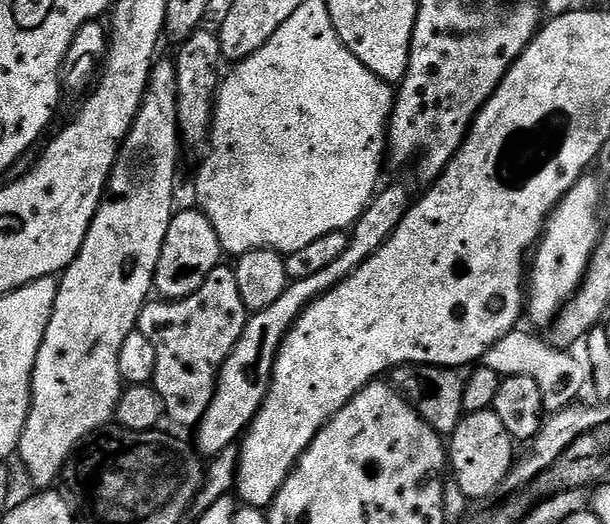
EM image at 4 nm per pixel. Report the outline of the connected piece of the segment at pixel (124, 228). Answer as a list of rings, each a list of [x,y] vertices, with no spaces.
[[[157,59],[152,66],[142,106],[120,144],[120,153],[108,175],[108,185],[94,214],[94,222],[90,222],[86,242],[82,242],[78,258],[74,258],[72,265],[59,277],[50,326],[46,326],[32,371],[32,409],[26,418],[18,449],[18,457],[28,467],[28,476],[37,484],[37,489],[51,489],[60,471],[63,468],[65,471],[72,453],[115,417],[122,391],[118,354],[122,351],[122,342],[137,331],[140,312],[153,295],[158,254],[162,254],[162,242],[166,242],[166,230],[170,230],[174,215],[176,167],[182,153],[177,122],[177,86],[175,63],[171,59]]]

